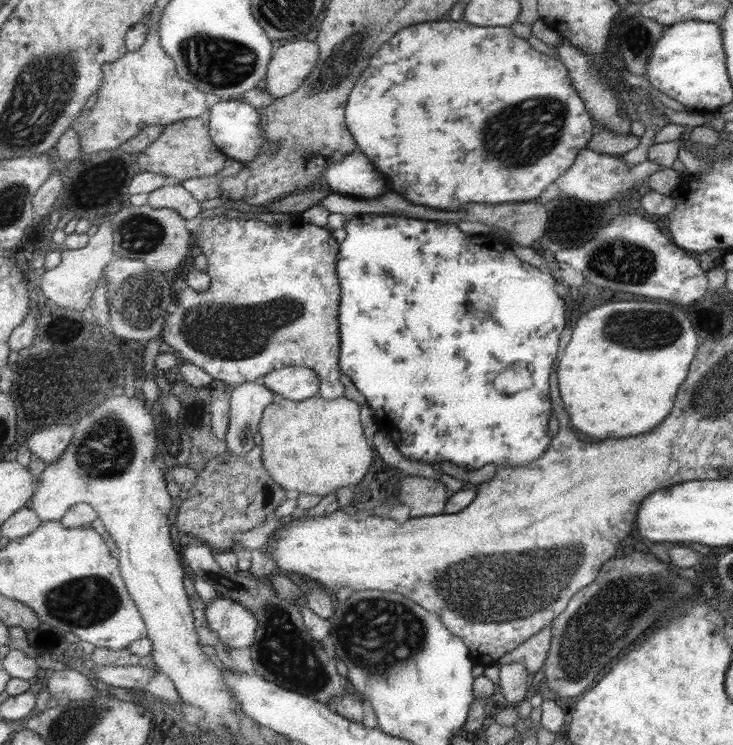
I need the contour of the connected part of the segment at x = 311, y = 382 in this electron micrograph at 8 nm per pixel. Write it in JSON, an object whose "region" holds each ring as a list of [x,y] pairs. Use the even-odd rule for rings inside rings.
{"region":[[[305,366],[282,367],[277,371],[269,371],[260,378],[278,397],[303,401],[318,396],[321,380],[314,369]]]}

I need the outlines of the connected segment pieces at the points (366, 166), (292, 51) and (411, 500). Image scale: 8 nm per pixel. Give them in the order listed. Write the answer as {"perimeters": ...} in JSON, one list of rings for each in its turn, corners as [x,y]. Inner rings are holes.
{"perimeters":[[[[352,152],[340,162],[328,164],[322,175],[332,192],[348,197],[372,200],[390,191],[386,178],[368,162],[362,152]]],[[[305,38],[281,43],[270,60],[264,89],[276,99],[290,95],[305,83],[319,58],[321,50]]],[[[410,476],[401,482],[401,504],[410,507],[412,518],[435,516],[445,513],[450,498],[448,488],[434,478]]]]}

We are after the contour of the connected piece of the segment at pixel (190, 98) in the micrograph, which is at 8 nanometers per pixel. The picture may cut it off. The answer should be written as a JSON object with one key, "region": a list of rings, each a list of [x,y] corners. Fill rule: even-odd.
{"region":[[[152,23],[148,28],[146,41],[140,50],[126,51],[121,59],[104,65],[104,83],[101,85],[101,91],[98,92],[96,100],[88,111],[78,121],[74,121],[74,130],[80,136],[81,153],[90,155],[115,150],[121,147],[126,140],[138,135],[146,126],[154,126],[154,124],[166,126],[184,119],[198,119],[199,116],[208,113],[206,93],[196,85],[184,80],[177,72],[177,65],[173,57],[164,50],[164,46],[161,44],[159,26]]]}

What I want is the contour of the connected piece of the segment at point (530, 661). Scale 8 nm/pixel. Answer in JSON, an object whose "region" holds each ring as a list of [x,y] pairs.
{"region":[[[549,624],[538,634],[526,640],[518,648],[501,656],[497,661],[501,666],[510,664],[510,662],[522,662],[530,674],[535,674],[543,667],[544,661],[548,658],[552,638],[551,626],[552,624]]]}

